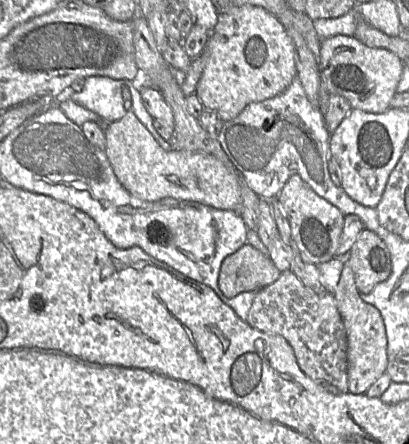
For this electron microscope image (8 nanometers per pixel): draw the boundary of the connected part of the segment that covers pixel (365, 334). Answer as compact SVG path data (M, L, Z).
M346 257L333 295L347 333L349 392L365 394L370 386L386 372L388 366L387 336L384 321L380 311L375 306L364 302L360 298L353 271Z

